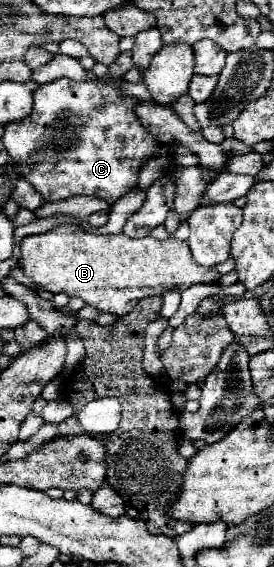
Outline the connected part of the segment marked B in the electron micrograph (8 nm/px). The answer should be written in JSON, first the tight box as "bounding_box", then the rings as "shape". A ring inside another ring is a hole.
{"bounding_box":[20,224,222,316],"shape":[[[64,224],[58,226],[56,230],[48,234],[38,234],[38,236],[26,236],[22,240],[22,252],[20,252],[20,268],[24,270],[26,276],[36,280],[40,288],[52,292],[52,294],[68,294],[68,296],[78,296],[86,300],[88,306],[94,306],[100,312],[108,312],[114,316],[124,316],[128,314],[142,298],[148,296],[162,296],[164,292],[170,290],[186,290],[194,284],[218,284],[222,274],[216,268],[204,268],[198,266],[190,254],[188,242],[176,240],[174,236],[166,240],[156,240],[154,236],[146,238],[128,238],[126,234],[106,234],[106,236],[94,236],[82,232],[74,224]]]}

